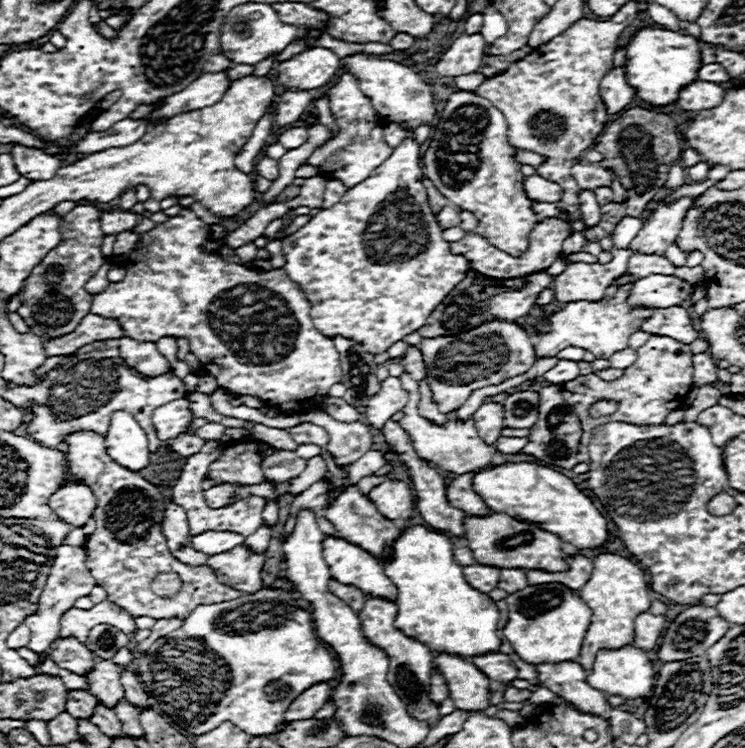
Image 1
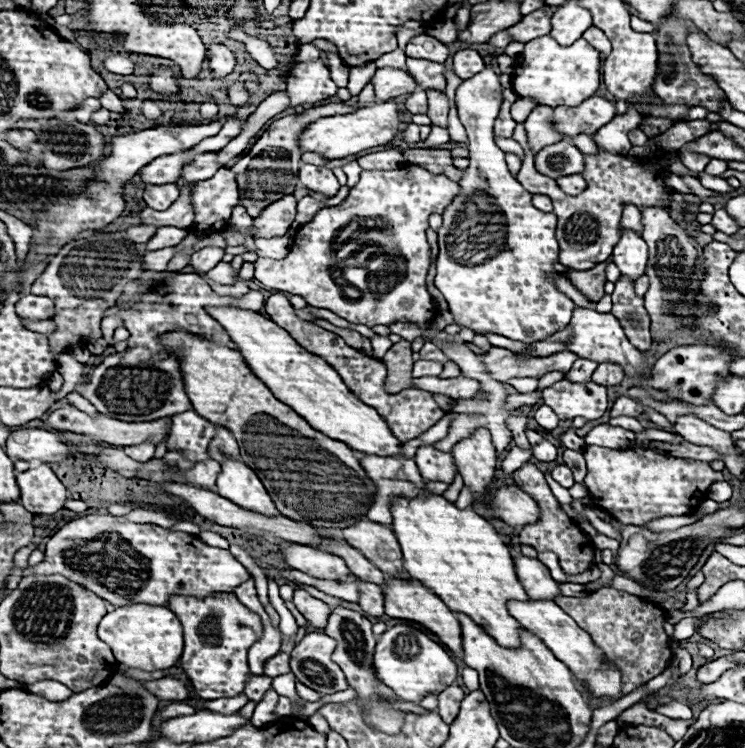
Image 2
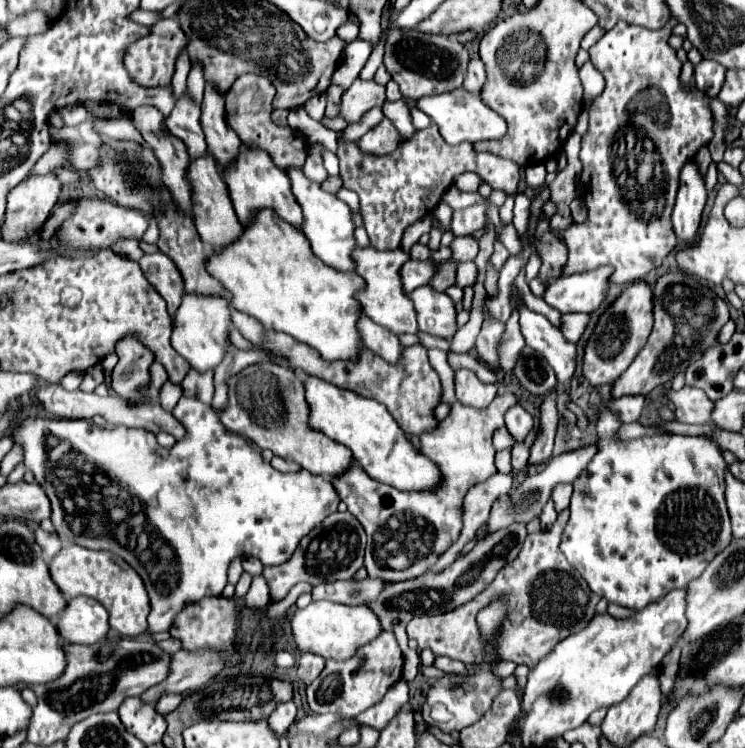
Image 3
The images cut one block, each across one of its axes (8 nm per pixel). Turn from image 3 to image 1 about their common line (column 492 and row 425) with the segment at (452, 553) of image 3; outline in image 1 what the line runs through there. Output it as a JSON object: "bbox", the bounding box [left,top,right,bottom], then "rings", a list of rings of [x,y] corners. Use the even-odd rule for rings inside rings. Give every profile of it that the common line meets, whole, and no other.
{"bbox":[474,404,502,444],"rings":[[[482,404],[478,408],[478,412],[474,414],[474,422],[476,422],[476,430],[478,436],[486,442],[486,444],[494,444],[496,438],[500,436],[502,426],[502,406],[500,404]]]}

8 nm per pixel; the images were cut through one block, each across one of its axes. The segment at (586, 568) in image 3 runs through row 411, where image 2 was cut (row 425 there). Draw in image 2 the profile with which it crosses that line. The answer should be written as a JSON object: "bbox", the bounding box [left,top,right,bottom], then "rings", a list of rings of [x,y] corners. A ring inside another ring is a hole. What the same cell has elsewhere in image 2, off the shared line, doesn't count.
{"bbox":[584,424,634,450],"rings":[[[600,424],[600,426],[592,428],[584,436],[584,440],[588,446],[604,446],[604,448],[612,448],[612,450],[622,450],[622,448],[630,446],[630,442],[634,440],[634,434],[624,428]]]}

